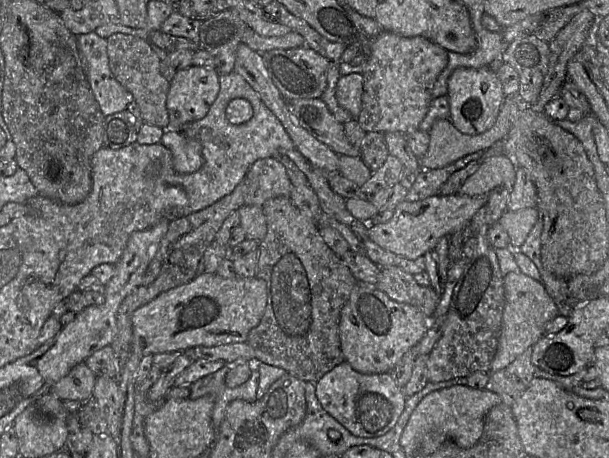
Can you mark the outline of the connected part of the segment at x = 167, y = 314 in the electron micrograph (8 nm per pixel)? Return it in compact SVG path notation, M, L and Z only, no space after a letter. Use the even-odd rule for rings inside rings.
M203 273L186 284L170 289L132 314L132 345L142 356L156 353L184 351L196 346L218 346L247 341L251 329L256 327L267 305L267 284L257 276L251 278L223 278L218 273Z

